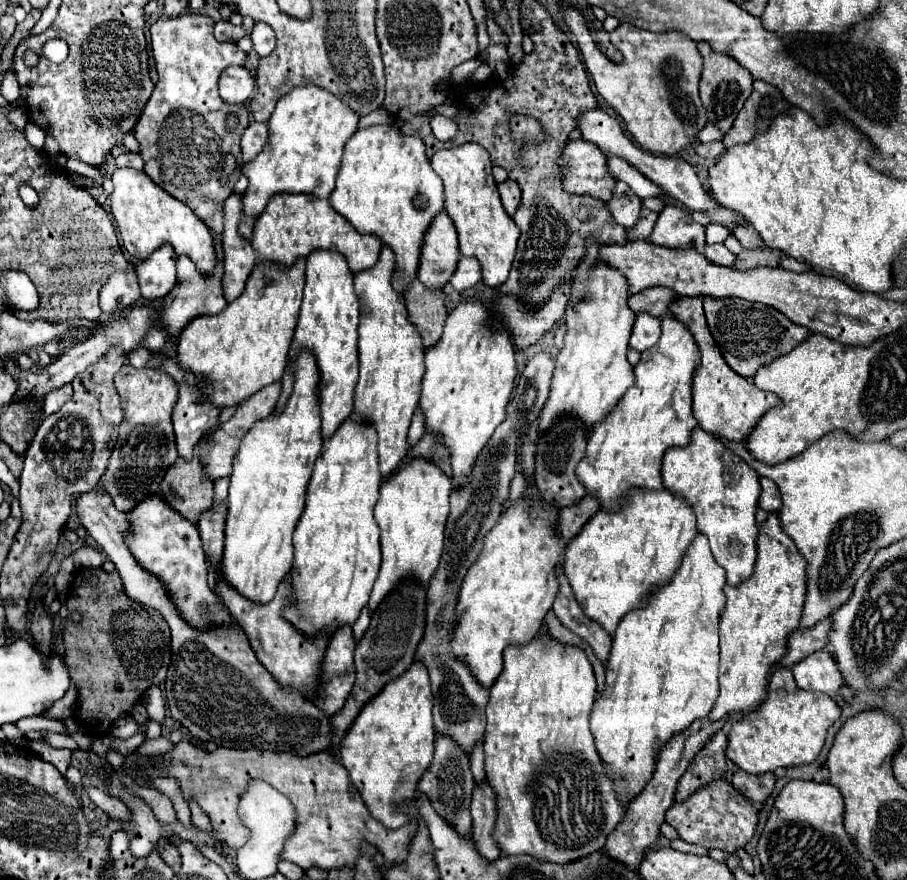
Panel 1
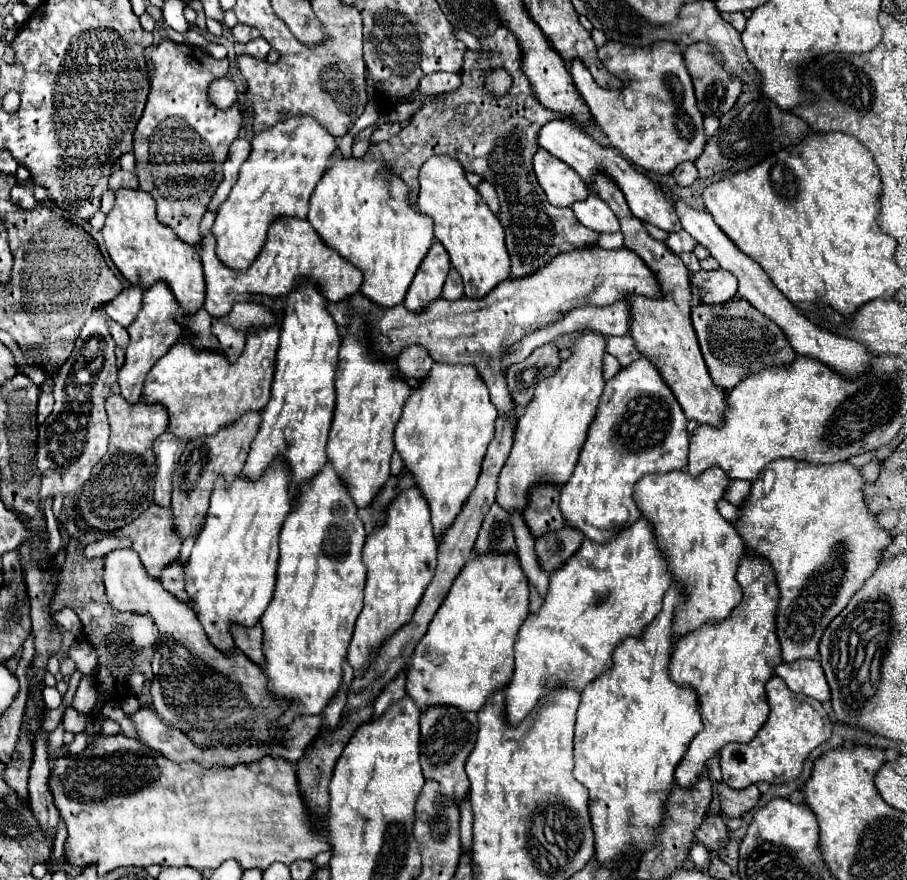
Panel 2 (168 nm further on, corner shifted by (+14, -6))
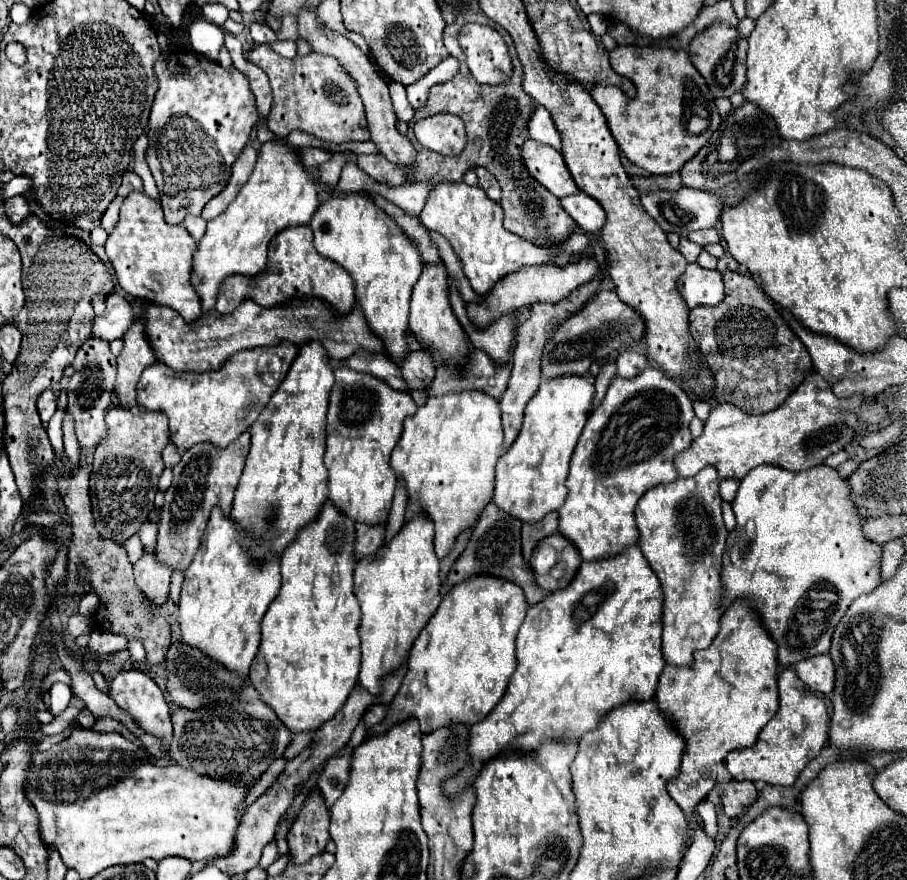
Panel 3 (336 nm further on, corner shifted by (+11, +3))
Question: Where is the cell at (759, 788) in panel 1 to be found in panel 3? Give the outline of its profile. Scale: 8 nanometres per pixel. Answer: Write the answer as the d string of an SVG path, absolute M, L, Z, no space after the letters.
M730 780L726 784L720 784L720 798L722 798L722 806L724 806L724 814L728 818L736 818L740 816L750 804L756 802L758 798L758 790L754 786L754 782L738 782L738 780Z

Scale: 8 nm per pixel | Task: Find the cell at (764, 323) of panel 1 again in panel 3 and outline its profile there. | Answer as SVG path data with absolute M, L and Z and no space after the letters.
M724 272L724 286L726 296L720 304L696 306L690 312L692 336L716 378L718 402L736 402L754 414L770 412L802 382L804 372L812 370L810 354L746 274Z

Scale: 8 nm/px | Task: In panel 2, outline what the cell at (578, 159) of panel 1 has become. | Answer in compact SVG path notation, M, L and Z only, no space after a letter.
M545 149L535 153L533 171L553 207L571 207L589 195L585 181L571 167L567 167L567 163L561 163Z

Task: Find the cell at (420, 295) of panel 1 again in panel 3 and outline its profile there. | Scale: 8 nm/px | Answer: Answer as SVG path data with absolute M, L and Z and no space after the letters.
M420 350L420 352L412 352L404 358L404 362L400 364L400 370L402 370L402 376L404 380L408 382L408 388L412 390L412 398L418 406L422 406L426 402L426 392L424 388L428 386L428 382L434 378L434 370L436 370L436 364L434 364L434 356L426 350Z

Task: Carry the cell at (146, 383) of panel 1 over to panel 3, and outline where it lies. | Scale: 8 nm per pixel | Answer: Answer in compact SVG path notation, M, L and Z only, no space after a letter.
M114 406L106 414L108 422L108 438L96 448L94 452L94 462L92 462L92 474L90 474L90 498L92 498L92 510L94 510L94 520L96 528L100 530L102 538L112 538L114 542L126 542L140 522L148 518L150 510L154 508L154 496L158 492L158 478L164 470L162 464L162 450L170 442L170 432L168 432L168 418L164 412L148 410L140 406L140 414L132 414L124 406Z

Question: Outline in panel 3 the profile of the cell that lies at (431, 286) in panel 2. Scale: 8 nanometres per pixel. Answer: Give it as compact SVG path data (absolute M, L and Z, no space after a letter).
M428 264L424 266L410 298L410 330L412 334L420 334L428 346L432 346L430 352L434 352L436 364L442 362L456 362L468 352L468 340L464 334L464 328L460 326L458 318L454 316L448 300L448 278L446 278L446 266L442 264Z

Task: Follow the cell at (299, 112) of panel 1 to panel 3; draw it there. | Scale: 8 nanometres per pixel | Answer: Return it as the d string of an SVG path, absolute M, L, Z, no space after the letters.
M280 136L264 142L258 150L258 160L248 182L242 186L234 202L220 216L208 222L206 236L198 242L192 282L202 300L202 310L208 312L214 308L218 286L228 274L260 274L266 268L266 248L274 234L294 224L308 224L316 206L318 188L314 176L304 166L298 148L290 146L286 138Z

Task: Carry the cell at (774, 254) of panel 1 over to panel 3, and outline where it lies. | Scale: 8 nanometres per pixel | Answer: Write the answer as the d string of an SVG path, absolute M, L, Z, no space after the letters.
M688 264L678 282L678 290L690 308L698 304L716 306L724 298L722 272L706 270L700 264Z

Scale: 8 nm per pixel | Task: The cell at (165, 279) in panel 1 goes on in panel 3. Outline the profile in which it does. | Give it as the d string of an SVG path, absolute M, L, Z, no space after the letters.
M112 292L106 296L106 312L94 318L92 336L108 340L122 338L128 326L132 326L132 322L134 322L134 308L130 300L126 300L118 292Z

